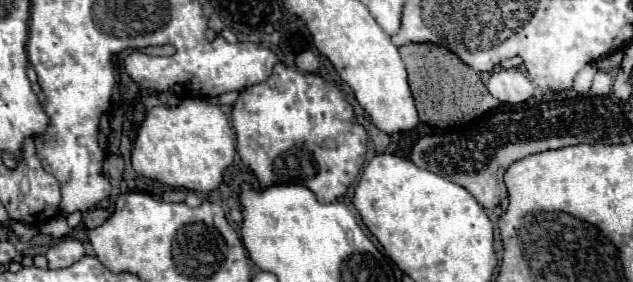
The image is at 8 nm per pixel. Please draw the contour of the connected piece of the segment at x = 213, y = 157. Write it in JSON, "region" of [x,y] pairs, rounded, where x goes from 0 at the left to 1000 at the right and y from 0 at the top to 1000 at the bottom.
{"region":[[[295,348],[283,376],[245,376],[226,426],[216,496],[207,539],[210,603],[223,624],[264,652],[270,667],[295,667],[305,681],[333,681],[352,638],[352,603],[368,574],[371,511],[365,489],[365,454],[359,411],[349,397],[346,376],[324,369],[314,348]]]}

